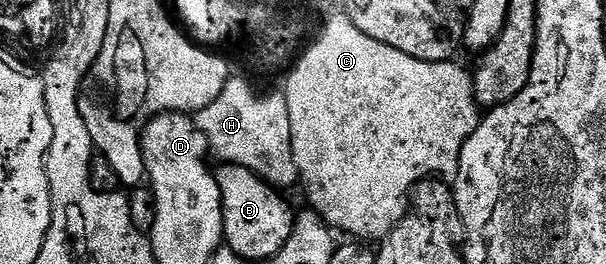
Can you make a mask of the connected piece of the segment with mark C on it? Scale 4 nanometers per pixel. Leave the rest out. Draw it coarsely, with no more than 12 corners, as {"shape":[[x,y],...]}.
{"shape":[[333,17],[283,92],[338,234],[383,239],[457,176],[470,70]]}

